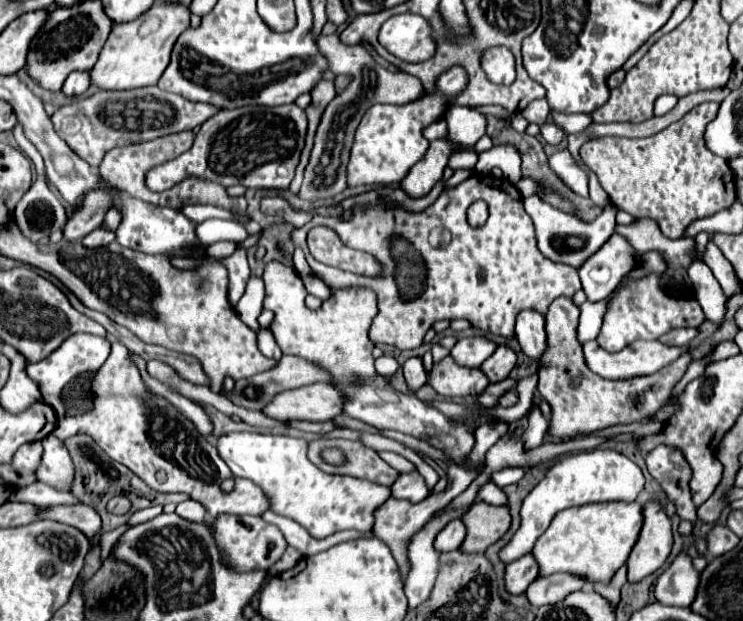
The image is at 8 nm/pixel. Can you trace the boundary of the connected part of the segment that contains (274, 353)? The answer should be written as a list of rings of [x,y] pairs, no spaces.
[[[259,330],[257,332],[257,344],[259,344],[259,350],[263,356],[267,358],[279,358],[279,348],[273,340],[273,334],[269,330]]]

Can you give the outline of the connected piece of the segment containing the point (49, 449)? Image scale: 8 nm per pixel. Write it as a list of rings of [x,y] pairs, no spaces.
[[[49,434],[43,440],[43,460],[37,470],[39,482],[45,482],[61,492],[69,492],[73,486],[73,460],[69,456],[69,450],[65,448],[63,440]]]

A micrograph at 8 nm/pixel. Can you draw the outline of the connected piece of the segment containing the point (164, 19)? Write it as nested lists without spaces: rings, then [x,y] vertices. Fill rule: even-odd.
[[[155,2],[137,20],[125,22],[125,24],[113,24],[113,32],[109,34],[109,40],[105,42],[105,48],[101,50],[97,64],[89,70],[91,84],[95,84],[101,90],[129,90],[129,88],[155,86],[169,64],[169,54],[177,36],[189,26],[189,16],[191,12],[187,6],[181,6],[181,4],[165,6],[165,4]],[[147,16],[159,16],[161,26],[153,34],[139,36],[137,30]]]

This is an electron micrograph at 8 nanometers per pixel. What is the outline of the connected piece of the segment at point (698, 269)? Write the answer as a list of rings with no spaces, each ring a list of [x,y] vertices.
[[[694,261],[694,266],[689,267],[689,274],[692,274],[692,283],[695,290],[695,299],[709,322],[715,326],[721,326],[725,322],[725,302],[727,296],[723,294],[719,282],[715,280],[711,268],[705,262]]]

